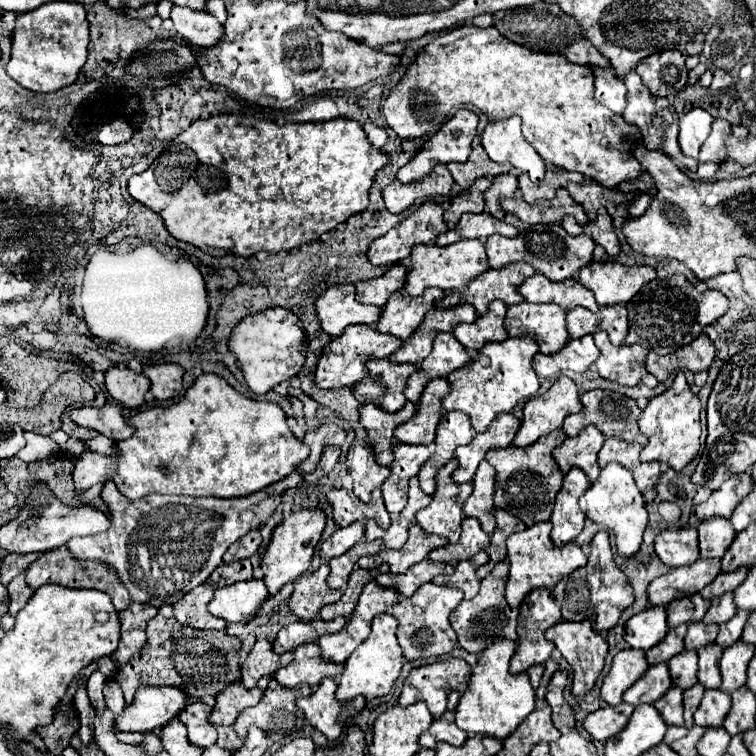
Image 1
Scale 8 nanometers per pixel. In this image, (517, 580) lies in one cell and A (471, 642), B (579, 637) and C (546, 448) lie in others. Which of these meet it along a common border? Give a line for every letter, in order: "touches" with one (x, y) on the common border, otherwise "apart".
A: touches (505, 586)
B: apart
C: touches (537, 523)

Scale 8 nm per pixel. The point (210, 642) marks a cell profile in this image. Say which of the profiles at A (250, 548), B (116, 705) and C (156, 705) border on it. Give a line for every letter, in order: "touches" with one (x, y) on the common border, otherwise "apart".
A: apart
B: touches (121, 690)
C: touches (158, 685)

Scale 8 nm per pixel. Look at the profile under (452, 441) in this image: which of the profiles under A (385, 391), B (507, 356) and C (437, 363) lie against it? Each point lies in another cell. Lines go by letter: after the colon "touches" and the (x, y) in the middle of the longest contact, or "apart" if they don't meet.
A: apart
B: touches (468, 415)
C: apart

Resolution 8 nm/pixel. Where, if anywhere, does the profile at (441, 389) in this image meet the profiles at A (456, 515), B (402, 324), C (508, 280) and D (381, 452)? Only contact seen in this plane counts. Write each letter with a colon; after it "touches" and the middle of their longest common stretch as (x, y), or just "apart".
A: apart
B: apart
C: apart
D: touches (403, 423)

